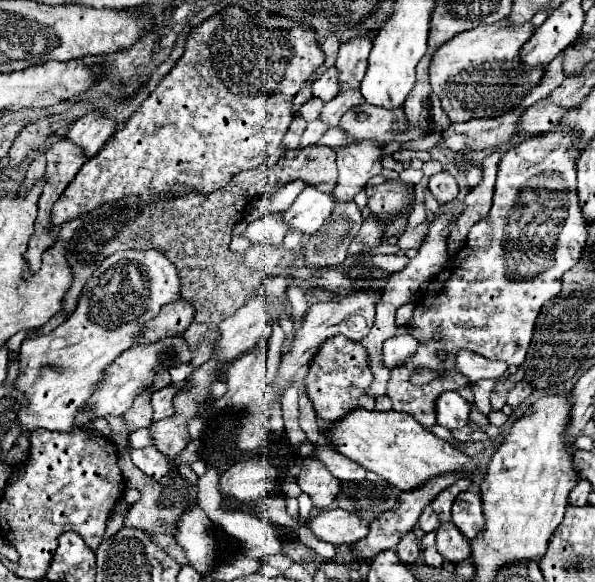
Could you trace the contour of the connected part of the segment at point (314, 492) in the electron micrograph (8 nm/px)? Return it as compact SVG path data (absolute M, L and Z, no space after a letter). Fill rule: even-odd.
M316 458L304 460L302 472L298 474L296 480L298 480L298 486L302 488L302 492L310 494L310 498L318 510L330 508L332 500L336 498L336 494L340 490L338 478L334 478L330 474L330 470Z

